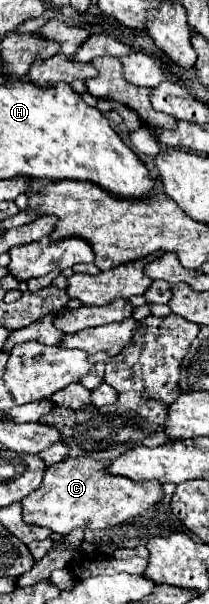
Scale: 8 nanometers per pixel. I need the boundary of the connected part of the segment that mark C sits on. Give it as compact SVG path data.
M92 457L62 459L46 469L42 485L22 499L22 515L28 525L46 527L52 533L68 535L72 529L106 529L120 525L144 509L156 505L164 493L158 481L130 481L126 477L108 475L104 467L108 461L94 461Z

